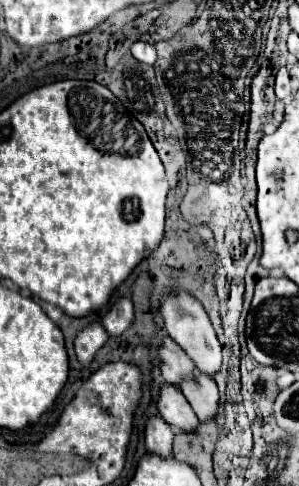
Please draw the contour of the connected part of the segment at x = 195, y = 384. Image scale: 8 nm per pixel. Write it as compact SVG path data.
M197 371L195 377L191 377L191 381L183 381L181 391L191 403L199 421L207 421L215 417L217 405L219 405L219 391L213 377L207 377L205 373Z

